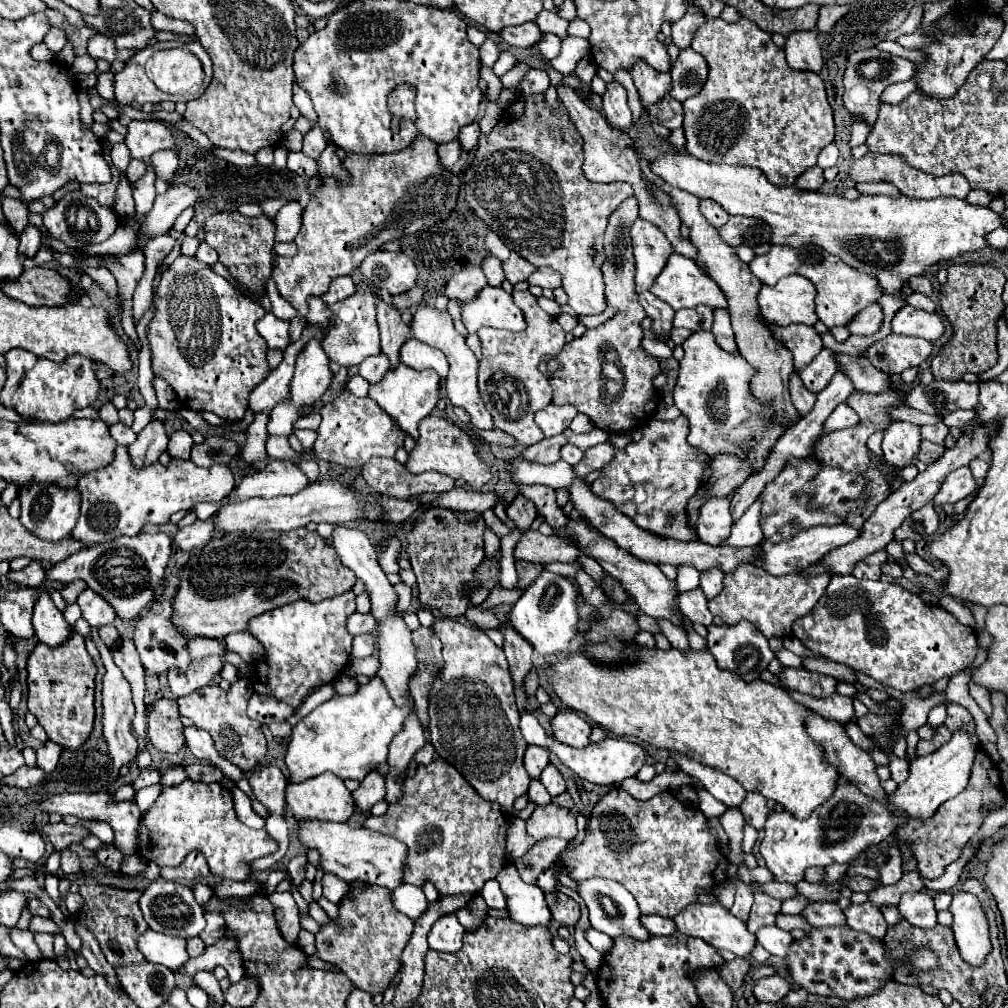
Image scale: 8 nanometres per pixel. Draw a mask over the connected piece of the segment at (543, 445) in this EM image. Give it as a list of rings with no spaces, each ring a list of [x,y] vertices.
[[[558,434],[558,436],[552,436],[552,438],[546,438],[546,440],[540,440],[538,444],[526,448],[522,452],[522,456],[526,460],[532,460],[532,462],[540,462],[540,464],[552,464],[552,462],[558,462],[560,460],[560,448],[566,446],[568,440],[564,434]]]

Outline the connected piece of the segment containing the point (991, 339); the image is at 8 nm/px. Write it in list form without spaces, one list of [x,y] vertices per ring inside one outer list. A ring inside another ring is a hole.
[[[952,264],[948,268],[948,282],[940,288],[938,300],[954,328],[954,336],[930,362],[934,380],[962,380],[966,372],[982,374],[996,364],[996,320],[1004,312],[1004,284],[1006,276],[994,266]]]

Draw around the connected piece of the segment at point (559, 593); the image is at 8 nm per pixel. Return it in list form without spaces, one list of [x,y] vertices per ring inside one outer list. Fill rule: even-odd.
[[[542,572],[542,576],[526,588],[522,598],[512,606],[508,614],[510,626],[536,648],[542,656],[566,652],[570,642],[578,636],[578,614],[576,614],[578,588],[564,576]]]

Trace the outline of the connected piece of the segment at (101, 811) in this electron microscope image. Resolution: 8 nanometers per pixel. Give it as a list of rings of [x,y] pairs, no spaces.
[[[94,792],[94,794],[56,794],[56,796],[50,796],[46,798],[42,804],[40,804],[40,810],[42,812],[58,812],[62,816],[66,814],[72,814],[72,816],[78,816],[78,818],[84,818],[84,820],[98,820],[98,822],[106,822],[112,826],[114,830],[114,846],[120,850],[120,848],[132,848],[132,854],[134,854],[134,844],[136,844],[136,828],[140,824],[140,818],[142,818],[142,812],[138,810],[136,802],[134,800],[124,800],[124,802],[114,802],[112,800],[114,796],[110,792]]]

